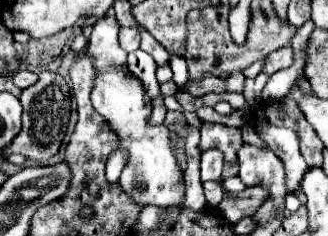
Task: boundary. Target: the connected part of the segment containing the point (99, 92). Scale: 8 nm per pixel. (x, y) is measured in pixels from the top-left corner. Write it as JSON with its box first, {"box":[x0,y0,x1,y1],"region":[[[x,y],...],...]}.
{"box":[87,16,185,206],"region":[[[111,16],[101,18],[93,26],[91,40],[87,52],[95,56],[95,66],[99,70],[99,78],[95,80],[91,100],[97,112],[113,126],[117,136],[121,138],[121,146],[131,152],[129,164],[125,166],[119,184],[125,192],[133,196],[135,202],[143,206],[183,206],[185,200],[185,180],[177,160],[169,148],[169,130],[167,126],[147,126],[147,118],[151,114],[151,98],[147,96],[139,78],[125,74],[127,68],[127,52],[117,42],[117,20]]]}

